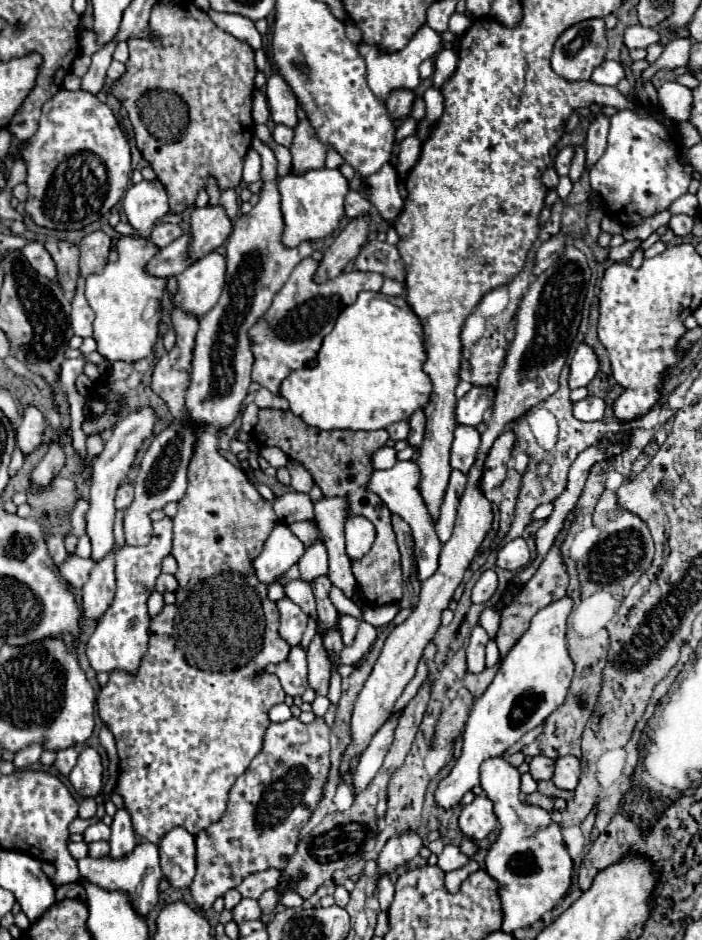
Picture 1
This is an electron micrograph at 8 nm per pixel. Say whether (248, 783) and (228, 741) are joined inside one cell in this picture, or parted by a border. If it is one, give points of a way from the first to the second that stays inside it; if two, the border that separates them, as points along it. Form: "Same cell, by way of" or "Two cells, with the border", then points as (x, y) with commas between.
Two cells, with the border (223, 814), (227, 811), (228, 795), (233, 784), (239, 779), (239, 776), (242, 776), (247, 771), (255, 756), (261, 753), (267, 730)

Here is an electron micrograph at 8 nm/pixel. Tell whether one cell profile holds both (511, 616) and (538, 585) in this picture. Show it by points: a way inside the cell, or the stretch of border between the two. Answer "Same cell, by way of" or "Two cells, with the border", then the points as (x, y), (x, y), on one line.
Same cell, by way of (519, 598)

